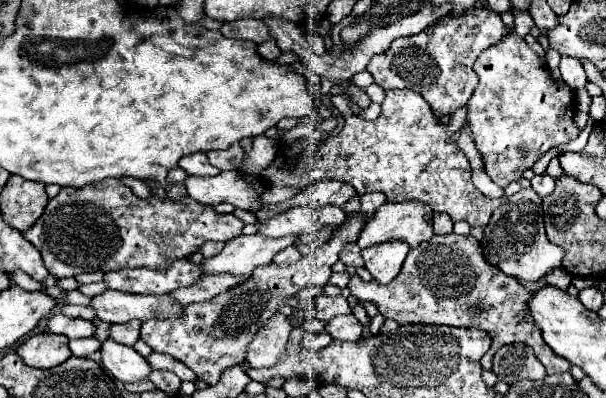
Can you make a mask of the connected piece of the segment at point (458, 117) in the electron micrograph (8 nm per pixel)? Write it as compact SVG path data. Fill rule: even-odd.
M466 106L464 108L460 108L458 112L454 112L452 116L450 116L450 122L448 122L448 132L454 132L454 130L460 130L462 126L464 126L464 122L466 122Z

